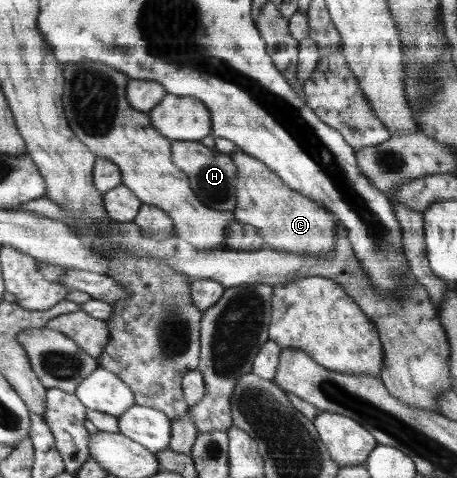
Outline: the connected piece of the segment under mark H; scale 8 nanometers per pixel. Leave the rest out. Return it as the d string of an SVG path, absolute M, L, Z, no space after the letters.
M174 140L171 153L173 164L189 178L193 192L203 204L217 211L233 212L237 205L237 166L231 153L219 152L215 146L209 148L197 140Z

